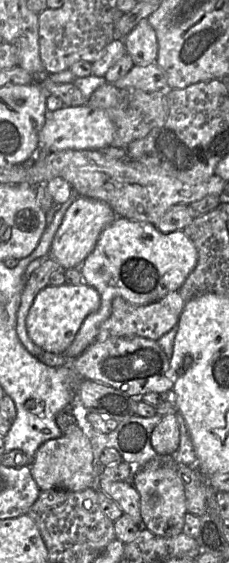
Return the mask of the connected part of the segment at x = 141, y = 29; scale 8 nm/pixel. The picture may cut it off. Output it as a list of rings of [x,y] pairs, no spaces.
[[[147,18],[140,20],[123,39],[126,52],[135,65],[156,63],[158,42],[154,28]]]

